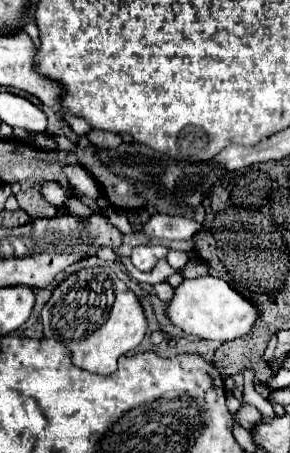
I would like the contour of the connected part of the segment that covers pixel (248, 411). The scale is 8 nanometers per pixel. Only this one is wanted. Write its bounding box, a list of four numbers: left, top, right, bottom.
[237,404,261,434]

